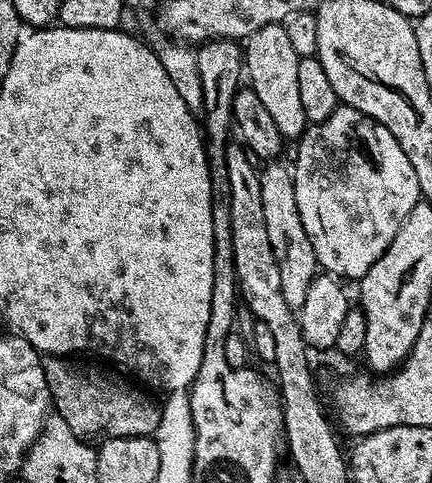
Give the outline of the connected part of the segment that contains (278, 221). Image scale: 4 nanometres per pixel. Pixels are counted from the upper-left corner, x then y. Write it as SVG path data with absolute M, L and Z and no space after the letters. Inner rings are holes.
M277 159L270 160L266 169L260 170L261 190L263 191L263 219L267 219L267 239L277 250L277 262L279 263L279 280L283 282L283 299L287 299L287 307L299 311L303 307L307 296L307 289L314 277L319 273L317 256L311 247L311 239L307 231L303 231L303 219L299 219L299 207L295 203L295 187L293 186L293 174L288 164L280 165Z

